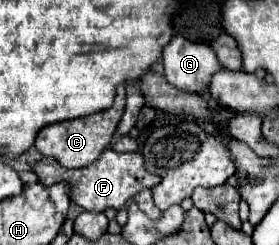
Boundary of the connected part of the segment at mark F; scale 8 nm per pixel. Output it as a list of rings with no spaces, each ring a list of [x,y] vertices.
[[[106,148],[96,162],[86,168],[64,168],[60,162],[50,158],[40,158],[34,166],[38,180],[44,186],[52,186],[58,182],[66,182],[72,188],[72,200],[90,212],[104,212],[106,208],[122,208],[128,200],[132,200],[142,188],[154,188],[160,182],[160,176],[154,176],[146,170],[144,158],[140,152],[114,152]]]

